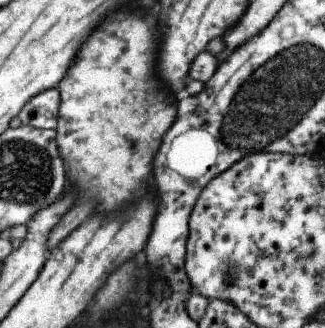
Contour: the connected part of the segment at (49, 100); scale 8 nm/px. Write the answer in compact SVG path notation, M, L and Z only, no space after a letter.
M53 88L36 95L17 116L24 126L40 130L56 129L58 107L60 106L58 89Z

